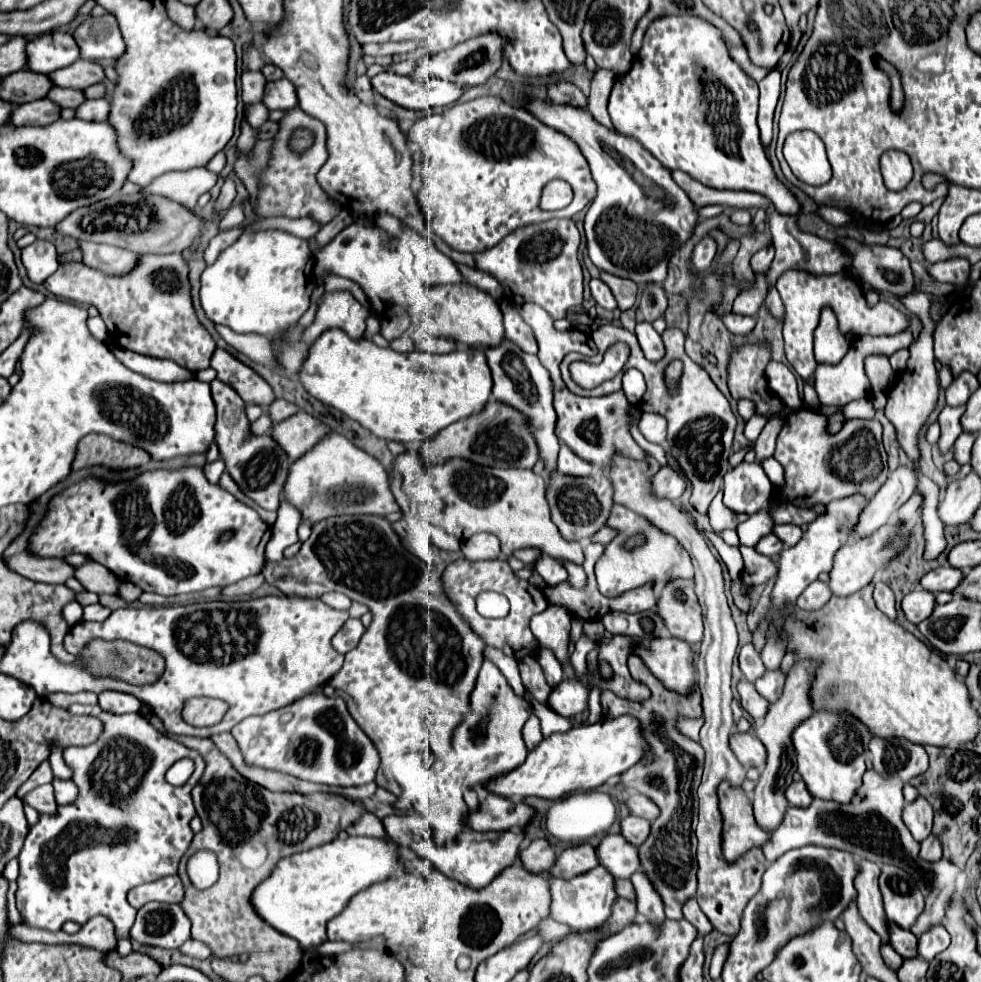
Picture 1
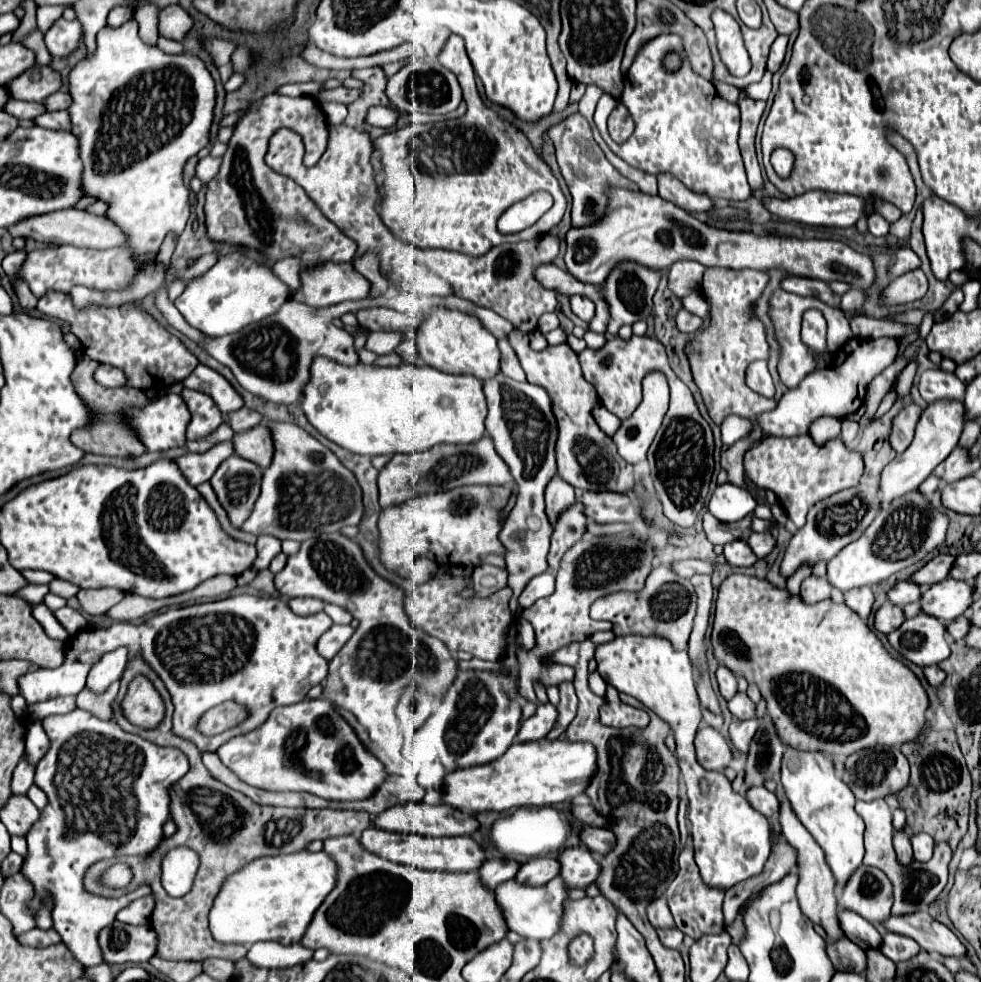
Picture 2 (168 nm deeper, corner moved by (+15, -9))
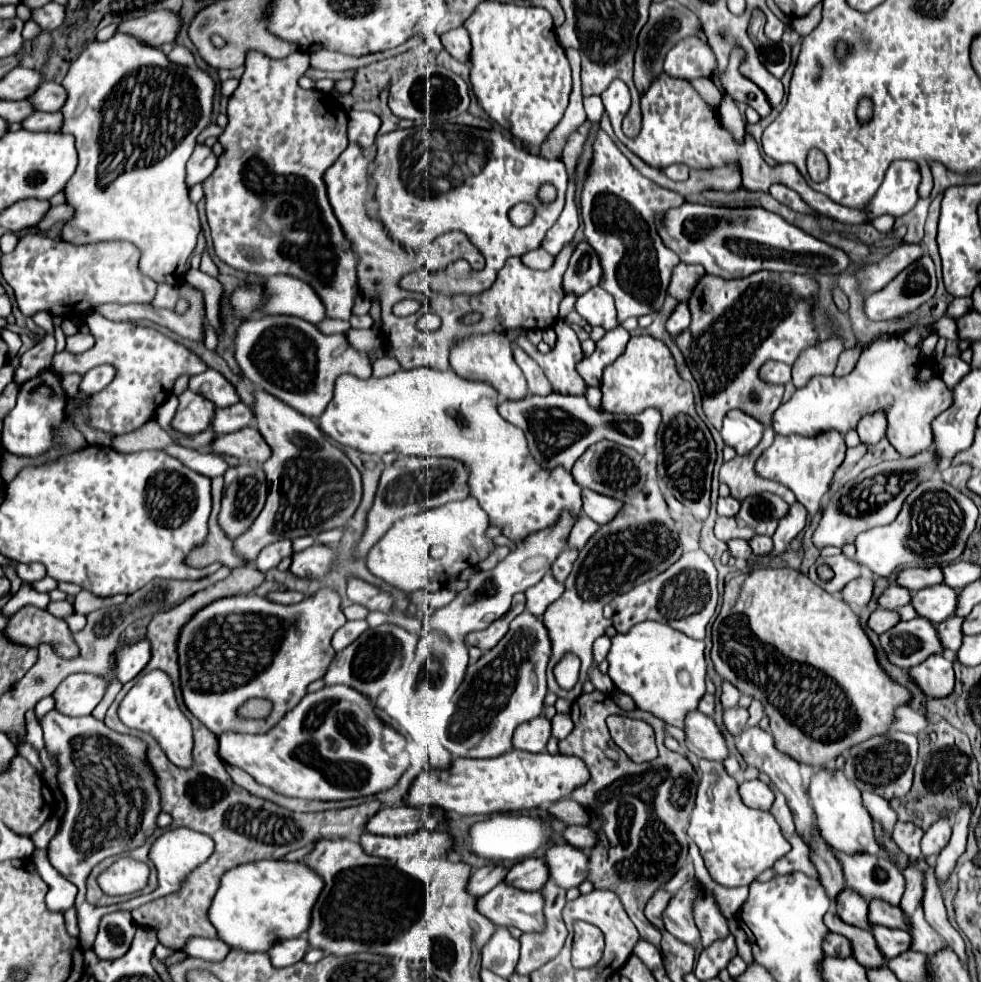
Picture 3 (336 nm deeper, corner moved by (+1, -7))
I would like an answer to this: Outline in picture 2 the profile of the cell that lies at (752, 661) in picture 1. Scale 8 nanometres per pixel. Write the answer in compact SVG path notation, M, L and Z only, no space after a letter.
M719 667L717 669L717 683L719 683L721 695L727 701L737 693L737 677L733 675L733 671L727 671L727 667Z

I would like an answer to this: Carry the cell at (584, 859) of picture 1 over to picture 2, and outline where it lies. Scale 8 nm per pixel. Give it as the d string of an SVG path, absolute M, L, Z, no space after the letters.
M537 857L523 863L515 879L527 885L545 885L557 875L561 875L561 863L555 857Z

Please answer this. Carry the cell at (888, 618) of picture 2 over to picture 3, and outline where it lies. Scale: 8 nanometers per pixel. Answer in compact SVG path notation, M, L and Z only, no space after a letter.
M875 609L869 619L867 619L867 625L877 633L885 633L889 631L895 623L899 623L899 615L895 611L887 611L887 609Z

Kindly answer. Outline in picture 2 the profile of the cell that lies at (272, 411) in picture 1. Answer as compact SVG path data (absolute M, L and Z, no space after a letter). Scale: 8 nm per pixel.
M243 407L237 413L229 415L229 425L233 427L235 433L247 431L247 429L251 429L253 425L257 425L261 421L263 421L263 415L257 413L257 411L253 411L253 409L249 409L249 407Z

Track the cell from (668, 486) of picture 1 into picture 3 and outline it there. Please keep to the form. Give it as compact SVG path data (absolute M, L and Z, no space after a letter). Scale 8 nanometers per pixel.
M583 489L583 513L591 517L595 523L599 525L609 523L619 513L619 509L621 509L619 501L599 495L591 489Z

